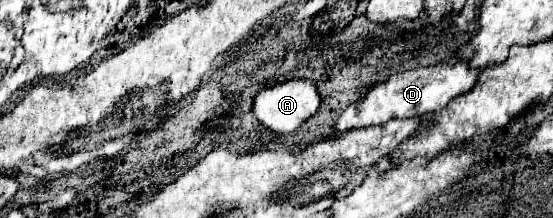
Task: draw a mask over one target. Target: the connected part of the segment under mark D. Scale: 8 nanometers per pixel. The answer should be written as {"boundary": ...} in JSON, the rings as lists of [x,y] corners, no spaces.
{"boundary":[[[456,61],[456,63],[440,63],[434,67],[424,67],[424,69],[414,69],[414,71],[392,75],[388,81],[376,83],[362,99],[352,103],[338,117],[336,131],[380,125],[394,117],[408,119],[408,117],[416,117],[416,115],[426,115],[430,111],[432,113],[442,111],[448,105],[448,101],[474,89],[474,85],[478,83],[478,73],[480,73],[480,69],[472,69],[468,65],[468,61]]]}

